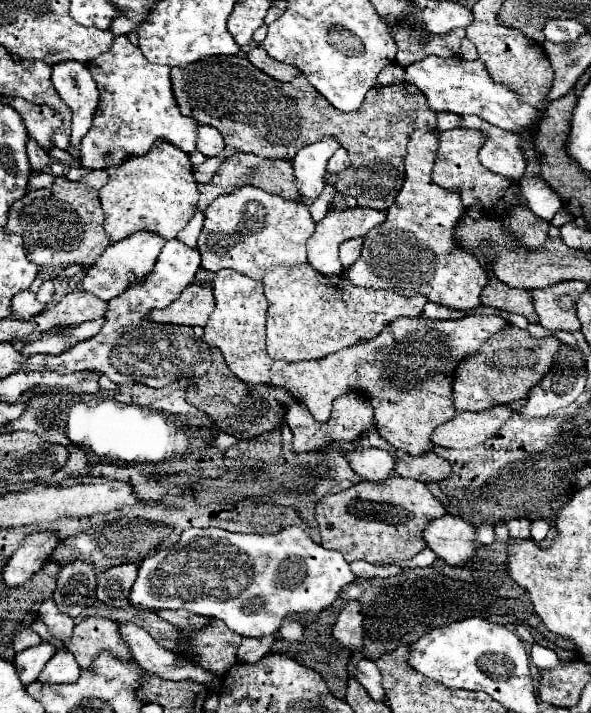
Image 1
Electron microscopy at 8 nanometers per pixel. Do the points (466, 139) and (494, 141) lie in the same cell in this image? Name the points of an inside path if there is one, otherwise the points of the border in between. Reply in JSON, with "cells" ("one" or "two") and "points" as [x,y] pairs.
{"cells":"two","points":[[460,127],[482,132],[484,142],[481,144],[478,157],[479,162],[487,170],[519,182]]}

